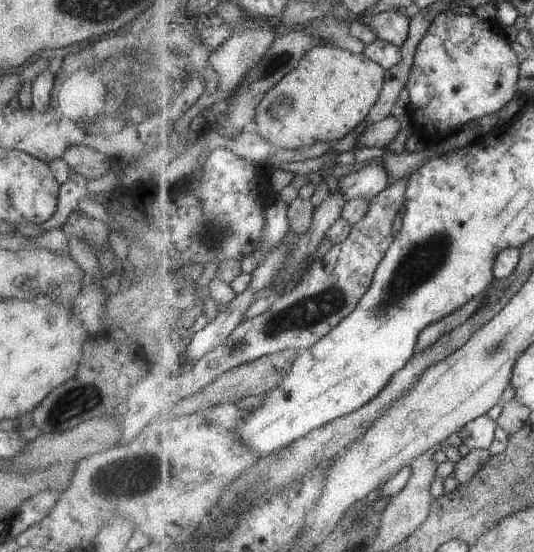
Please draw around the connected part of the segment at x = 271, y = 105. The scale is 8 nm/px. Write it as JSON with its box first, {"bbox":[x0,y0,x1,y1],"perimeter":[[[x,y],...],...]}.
{"bbox":[252,45,386,149],"perimeter":[[[319,45],[303,55],[299,66],[272,87],[259,104],[252,129],[273,148],[307,149],[315,143],[333,144],[349,132],[358,132],[366,124],[368,115],[378,102],[384,87],[386,69],[364,53]]]}

